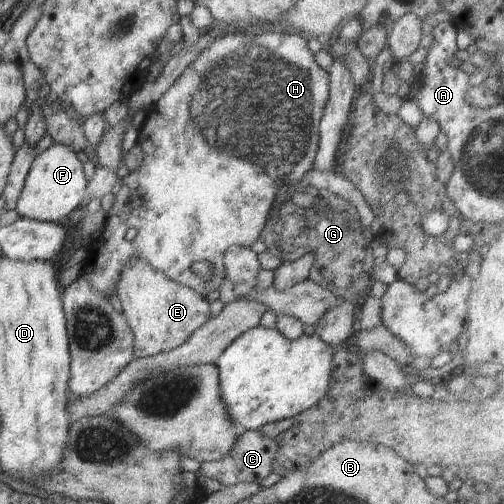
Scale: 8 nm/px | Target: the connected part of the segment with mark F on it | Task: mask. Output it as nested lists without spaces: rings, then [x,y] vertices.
[[[54,143],[32,161],[15,210],[25,219],[60,223],[80,207],[87,194],[87,183],[83,164],[76,153],[65,144]]]

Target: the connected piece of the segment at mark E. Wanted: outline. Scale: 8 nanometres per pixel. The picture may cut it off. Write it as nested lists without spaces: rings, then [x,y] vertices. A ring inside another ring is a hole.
[[[132,259],[121,270],[116,289],[121,312],[134,333],[134,359],[148,358],[183,345],[212,316],[206,298],[155,271],[144,259]]]

